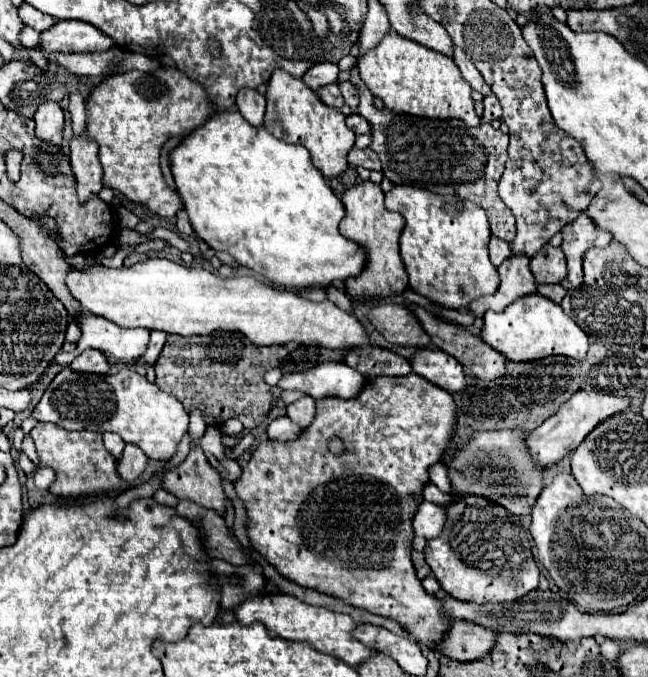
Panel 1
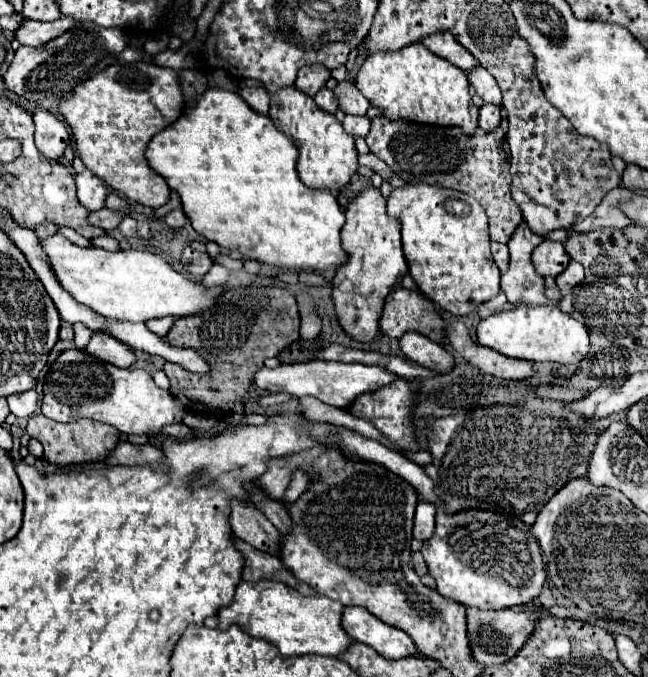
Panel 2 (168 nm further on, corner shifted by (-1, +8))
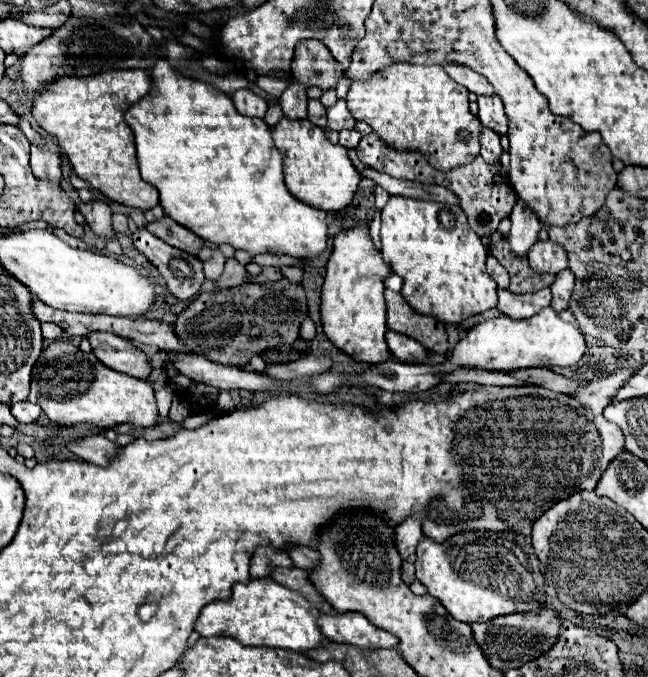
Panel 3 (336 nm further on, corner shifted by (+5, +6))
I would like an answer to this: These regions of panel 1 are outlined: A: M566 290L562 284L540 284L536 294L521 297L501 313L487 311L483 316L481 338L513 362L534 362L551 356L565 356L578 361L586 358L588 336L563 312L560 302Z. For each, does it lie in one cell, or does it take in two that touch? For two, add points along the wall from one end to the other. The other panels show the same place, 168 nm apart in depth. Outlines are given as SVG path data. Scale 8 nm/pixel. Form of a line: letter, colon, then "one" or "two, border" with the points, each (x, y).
A: two, border (536, 293), (538, 292), (559, 304)

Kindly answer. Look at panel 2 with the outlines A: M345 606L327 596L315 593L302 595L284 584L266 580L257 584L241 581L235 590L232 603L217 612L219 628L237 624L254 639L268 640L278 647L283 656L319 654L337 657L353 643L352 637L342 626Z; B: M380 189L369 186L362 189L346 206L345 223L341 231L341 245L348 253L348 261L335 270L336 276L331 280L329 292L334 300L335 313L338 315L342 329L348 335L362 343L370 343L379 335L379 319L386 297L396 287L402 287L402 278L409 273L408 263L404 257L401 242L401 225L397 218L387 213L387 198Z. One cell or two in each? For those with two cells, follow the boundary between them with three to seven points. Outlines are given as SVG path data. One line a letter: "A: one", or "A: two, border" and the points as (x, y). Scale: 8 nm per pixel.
A: one
B: one

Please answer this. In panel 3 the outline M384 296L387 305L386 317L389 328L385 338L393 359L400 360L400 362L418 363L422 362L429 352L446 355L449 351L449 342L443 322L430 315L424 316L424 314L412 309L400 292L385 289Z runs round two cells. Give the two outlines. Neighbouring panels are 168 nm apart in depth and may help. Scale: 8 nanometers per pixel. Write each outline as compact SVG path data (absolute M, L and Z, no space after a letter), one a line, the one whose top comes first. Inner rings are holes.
M385 289L384 296L389 330L417 340L427 353L446 355L449 351L449 342L443 322L412 309L400 292Z
M388 329L385 338L393 359L400 360L400 362L418 363L427 356L427 350L422 347L422 344L410 339L409 336L403 336Z

